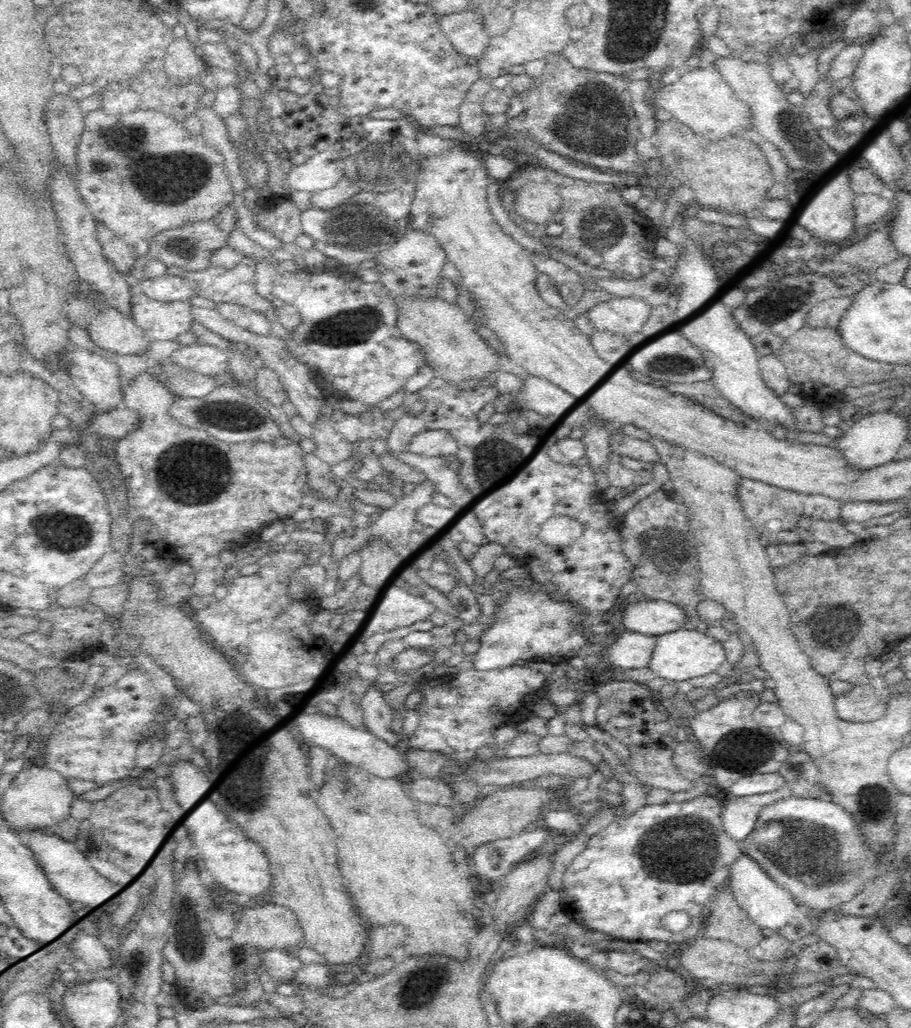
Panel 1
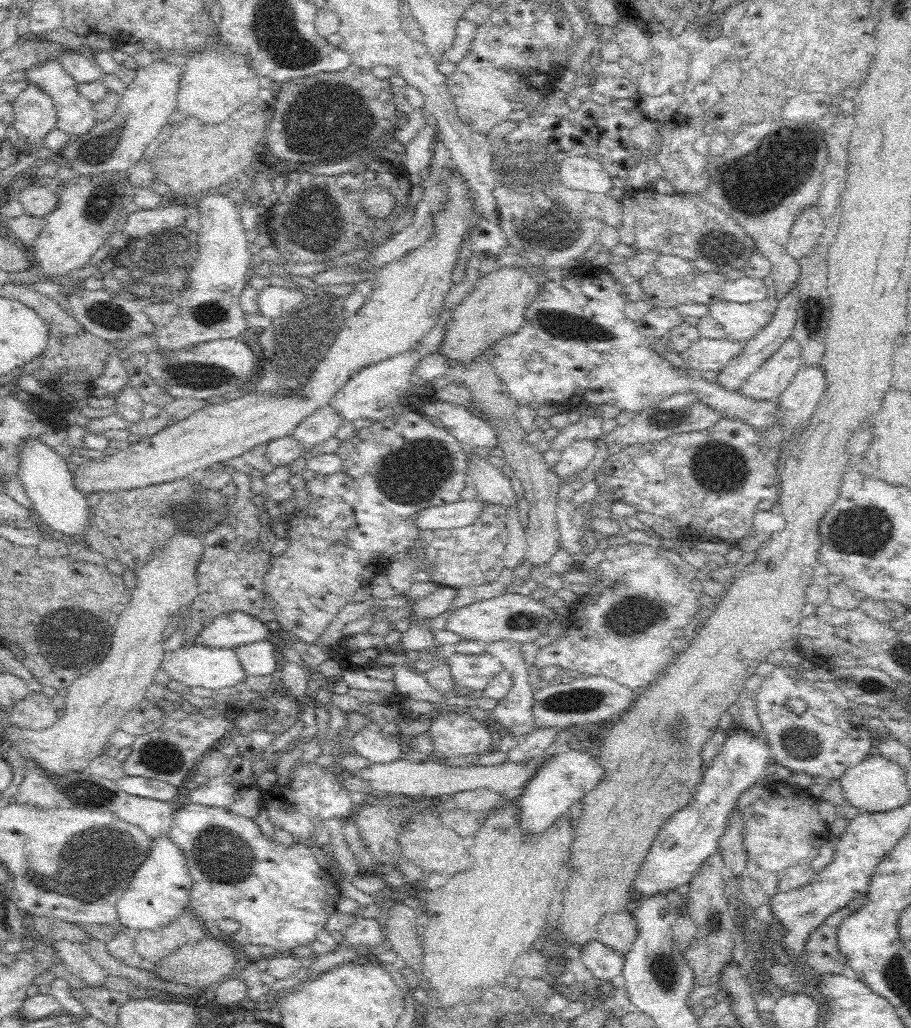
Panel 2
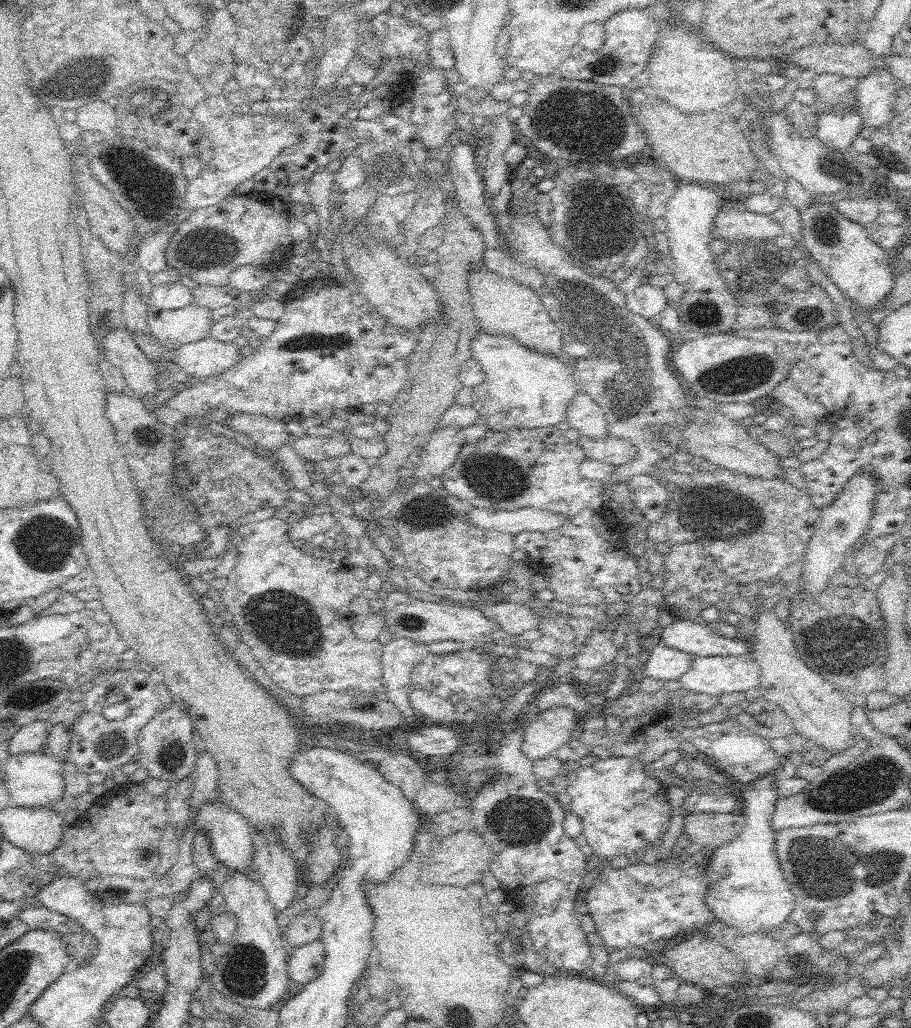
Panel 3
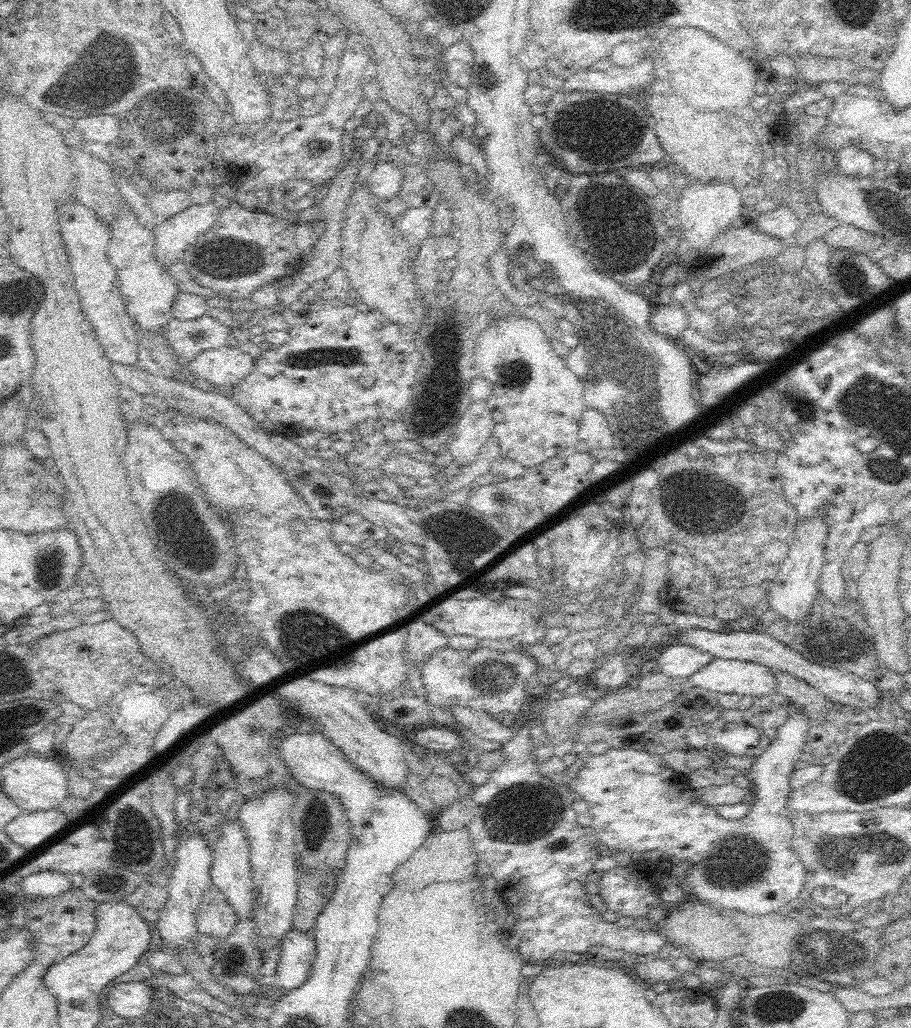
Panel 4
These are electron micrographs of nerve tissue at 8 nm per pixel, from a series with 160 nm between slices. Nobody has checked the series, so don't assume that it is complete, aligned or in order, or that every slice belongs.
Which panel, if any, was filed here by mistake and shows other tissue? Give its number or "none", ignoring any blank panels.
none

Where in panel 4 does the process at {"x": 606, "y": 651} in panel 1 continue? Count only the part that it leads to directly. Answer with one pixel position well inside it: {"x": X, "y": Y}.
{"x": 679, "y": 661}

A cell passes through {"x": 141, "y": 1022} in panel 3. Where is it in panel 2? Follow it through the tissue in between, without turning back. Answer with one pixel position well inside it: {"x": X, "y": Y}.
{"x": 796, "y": 1014}

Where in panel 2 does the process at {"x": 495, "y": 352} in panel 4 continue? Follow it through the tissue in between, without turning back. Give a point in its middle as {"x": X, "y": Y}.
{"x": 381, "y": 390}

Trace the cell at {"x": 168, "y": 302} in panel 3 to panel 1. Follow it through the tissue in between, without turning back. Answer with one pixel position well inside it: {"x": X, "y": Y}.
{"x": 167, "y": 289}

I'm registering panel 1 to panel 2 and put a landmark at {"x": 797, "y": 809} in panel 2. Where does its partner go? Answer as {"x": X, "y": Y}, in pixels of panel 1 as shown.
{"x": 119, "y": 815}

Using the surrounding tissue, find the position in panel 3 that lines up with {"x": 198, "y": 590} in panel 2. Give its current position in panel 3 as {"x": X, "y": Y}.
{"x": 712, "y": 590}

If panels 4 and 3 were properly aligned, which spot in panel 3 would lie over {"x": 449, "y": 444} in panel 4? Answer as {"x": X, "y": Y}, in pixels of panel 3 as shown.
{"x": 436, "y": 429}

